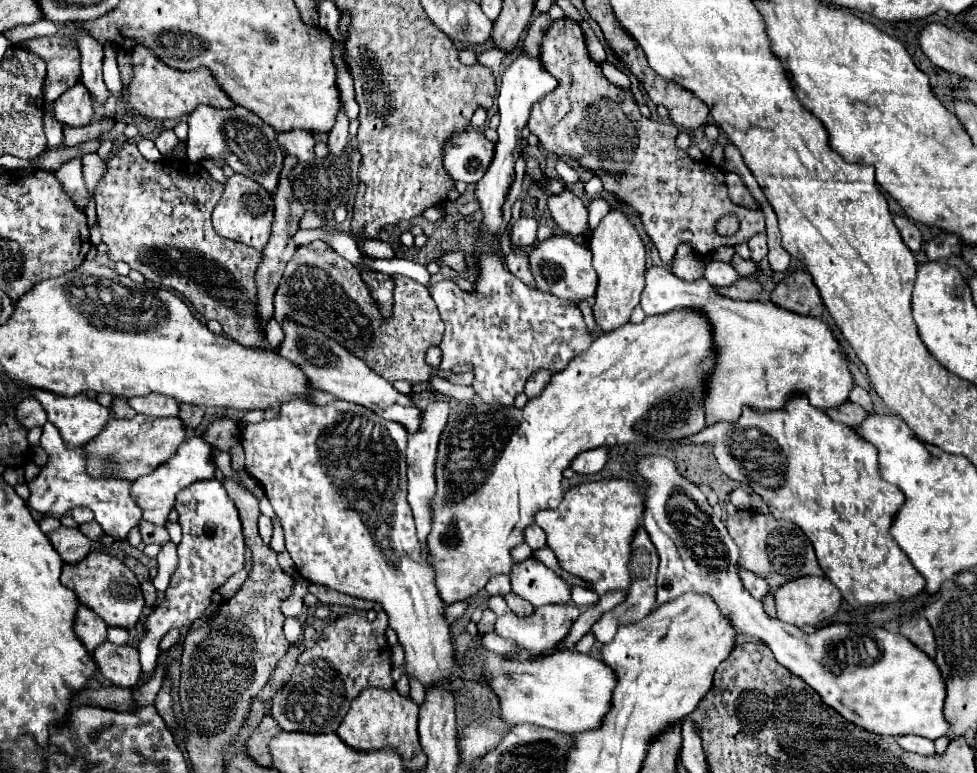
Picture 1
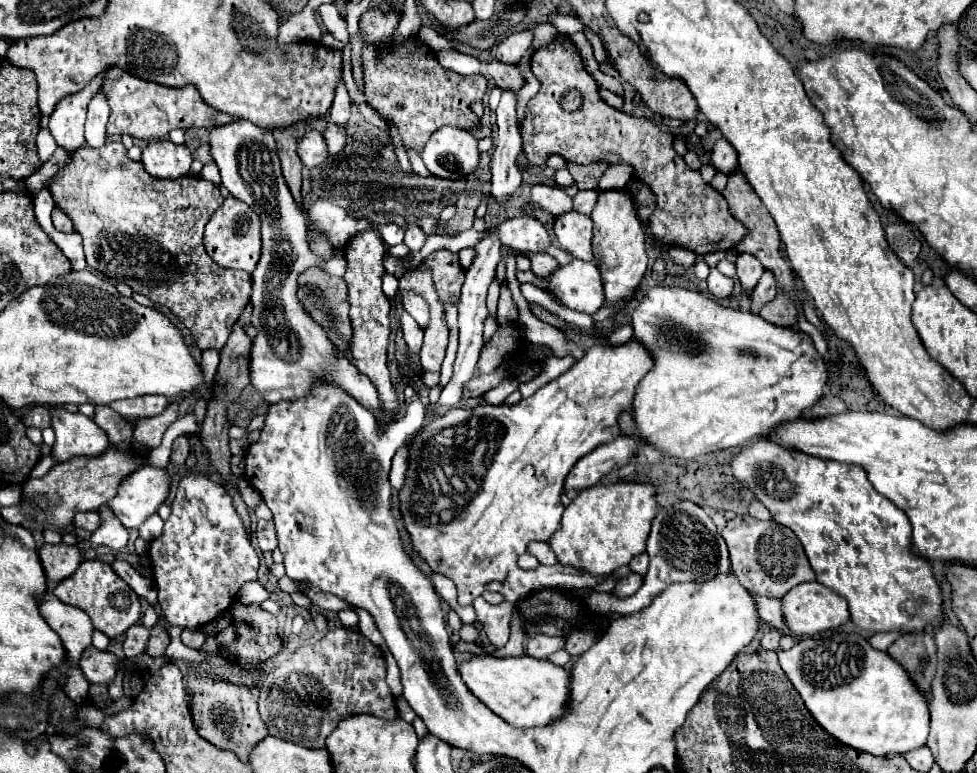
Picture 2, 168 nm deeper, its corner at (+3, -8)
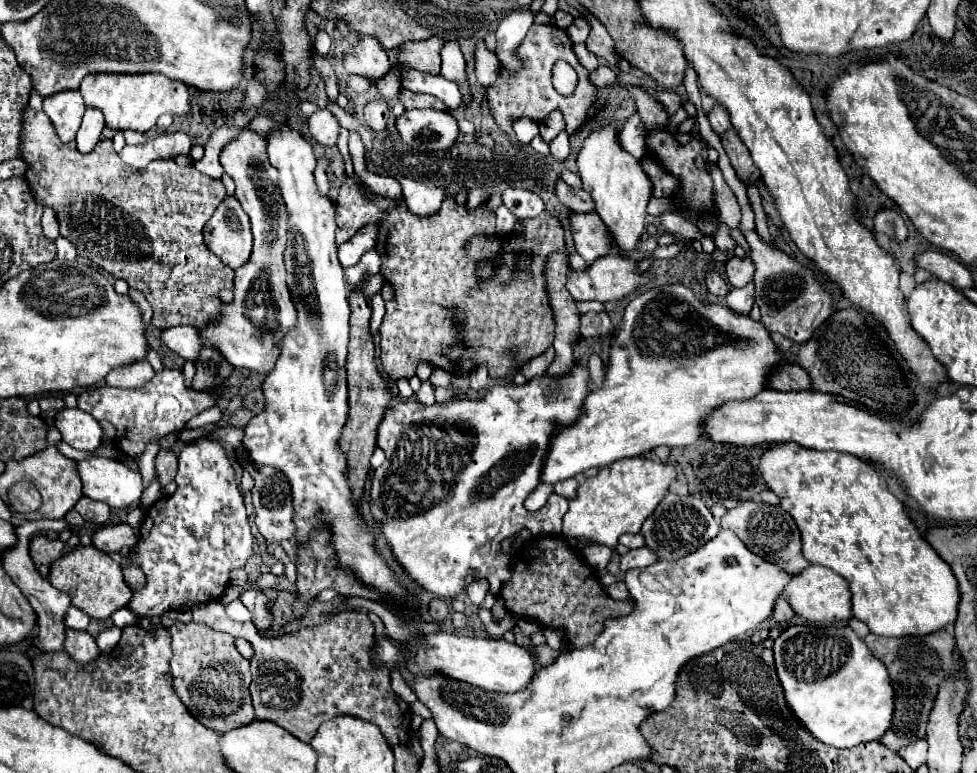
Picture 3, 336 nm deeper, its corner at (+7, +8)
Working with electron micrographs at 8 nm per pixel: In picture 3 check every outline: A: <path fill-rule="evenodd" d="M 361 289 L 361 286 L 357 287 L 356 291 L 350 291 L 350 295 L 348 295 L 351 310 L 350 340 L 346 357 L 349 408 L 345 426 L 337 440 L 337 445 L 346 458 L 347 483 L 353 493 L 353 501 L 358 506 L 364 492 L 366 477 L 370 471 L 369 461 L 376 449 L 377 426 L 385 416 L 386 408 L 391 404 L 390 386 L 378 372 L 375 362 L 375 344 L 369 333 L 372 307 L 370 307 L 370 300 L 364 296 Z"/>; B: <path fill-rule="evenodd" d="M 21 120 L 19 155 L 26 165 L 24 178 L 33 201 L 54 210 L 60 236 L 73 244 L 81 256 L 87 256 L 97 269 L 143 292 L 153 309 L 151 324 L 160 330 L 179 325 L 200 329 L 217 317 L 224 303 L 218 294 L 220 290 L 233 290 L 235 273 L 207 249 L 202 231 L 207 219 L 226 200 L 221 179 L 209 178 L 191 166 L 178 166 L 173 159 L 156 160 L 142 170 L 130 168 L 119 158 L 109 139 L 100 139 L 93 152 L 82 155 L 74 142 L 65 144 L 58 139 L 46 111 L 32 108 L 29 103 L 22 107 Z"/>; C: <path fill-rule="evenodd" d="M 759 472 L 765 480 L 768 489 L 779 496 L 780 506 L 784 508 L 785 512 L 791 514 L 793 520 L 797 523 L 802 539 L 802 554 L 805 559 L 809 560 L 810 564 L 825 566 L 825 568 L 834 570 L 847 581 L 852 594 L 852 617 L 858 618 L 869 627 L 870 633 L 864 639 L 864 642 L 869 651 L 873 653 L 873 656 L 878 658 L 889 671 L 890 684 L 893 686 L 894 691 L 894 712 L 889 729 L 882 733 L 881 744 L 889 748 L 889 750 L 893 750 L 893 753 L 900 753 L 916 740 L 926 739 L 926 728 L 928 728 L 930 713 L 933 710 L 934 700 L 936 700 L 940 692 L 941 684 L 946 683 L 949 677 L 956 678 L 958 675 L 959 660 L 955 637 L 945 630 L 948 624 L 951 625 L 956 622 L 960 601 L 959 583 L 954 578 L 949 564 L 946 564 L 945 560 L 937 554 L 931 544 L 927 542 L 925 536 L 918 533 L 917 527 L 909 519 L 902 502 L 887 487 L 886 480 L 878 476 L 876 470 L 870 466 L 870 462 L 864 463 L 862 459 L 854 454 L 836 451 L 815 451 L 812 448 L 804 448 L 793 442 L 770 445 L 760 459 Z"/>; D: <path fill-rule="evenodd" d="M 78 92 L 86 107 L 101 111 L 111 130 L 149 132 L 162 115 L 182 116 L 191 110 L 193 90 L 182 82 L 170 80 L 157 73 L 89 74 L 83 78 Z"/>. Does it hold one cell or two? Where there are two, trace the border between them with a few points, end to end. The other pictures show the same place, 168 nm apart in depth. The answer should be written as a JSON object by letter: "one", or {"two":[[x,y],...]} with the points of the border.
{"A":"one","B":"one","C":{"two":[[944,630],[940,629],[927,635],[884,636],[870,633]]},"D":"one"}

